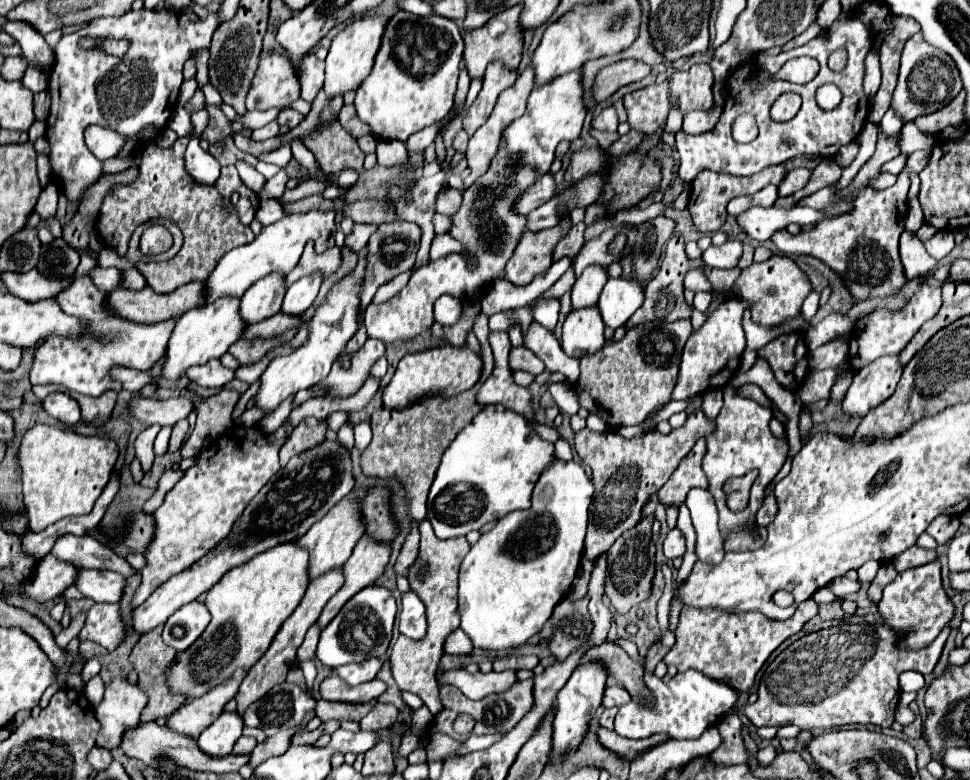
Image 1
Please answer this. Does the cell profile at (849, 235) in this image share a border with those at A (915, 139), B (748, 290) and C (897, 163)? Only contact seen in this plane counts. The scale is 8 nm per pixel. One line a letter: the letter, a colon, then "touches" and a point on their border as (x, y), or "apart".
A: touches (920, 149)
B: touches (785, 254)
C: touches (904, 166)

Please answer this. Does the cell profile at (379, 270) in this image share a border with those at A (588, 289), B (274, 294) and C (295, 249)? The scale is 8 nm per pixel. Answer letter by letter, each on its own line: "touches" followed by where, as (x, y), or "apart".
A: apart
B: apart
C: apart

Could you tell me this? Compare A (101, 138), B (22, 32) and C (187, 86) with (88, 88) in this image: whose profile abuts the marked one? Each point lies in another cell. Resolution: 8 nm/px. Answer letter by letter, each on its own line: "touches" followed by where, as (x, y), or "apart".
A: touches (102, 127)
B: touches (54, 57)
C: touches (178, 92)

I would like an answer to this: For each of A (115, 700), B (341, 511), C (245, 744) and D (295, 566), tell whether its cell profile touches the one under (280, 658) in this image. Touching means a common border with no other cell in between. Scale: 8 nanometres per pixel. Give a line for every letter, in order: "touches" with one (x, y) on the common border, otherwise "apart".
A: apart
B: touches (325, 573)
C: apart
D: touches (280, 627)

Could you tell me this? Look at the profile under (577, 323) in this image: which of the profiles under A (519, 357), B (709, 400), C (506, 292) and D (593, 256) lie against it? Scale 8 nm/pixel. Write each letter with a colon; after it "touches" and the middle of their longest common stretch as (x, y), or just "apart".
A: apart
B: apart
C: apart
D: apart

